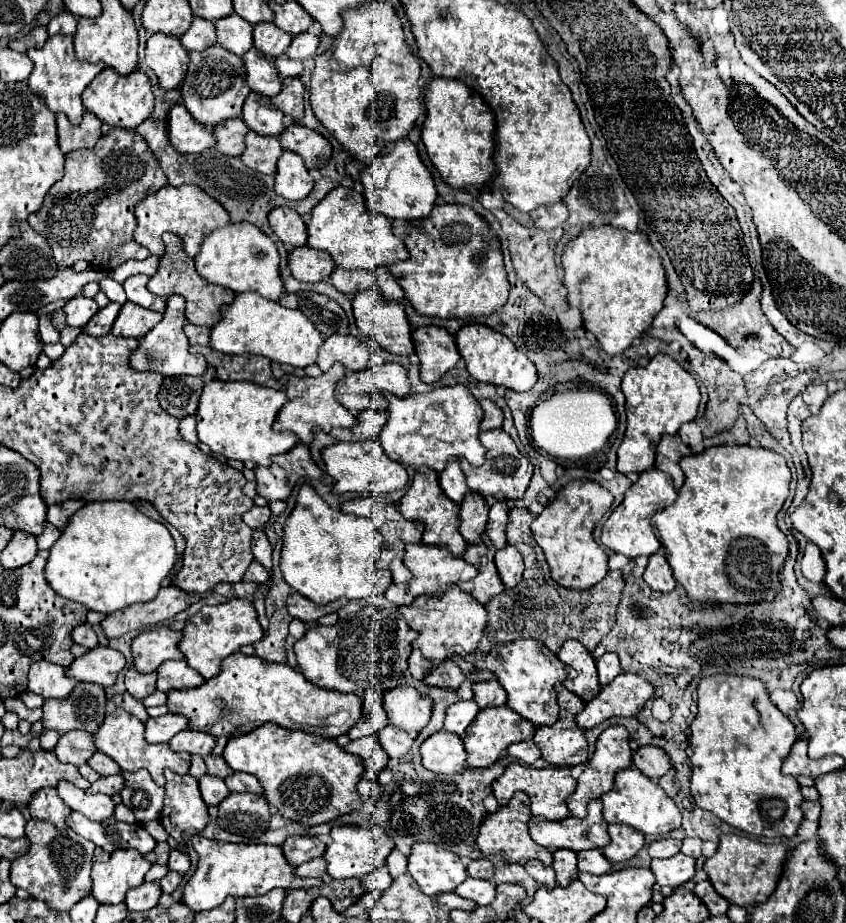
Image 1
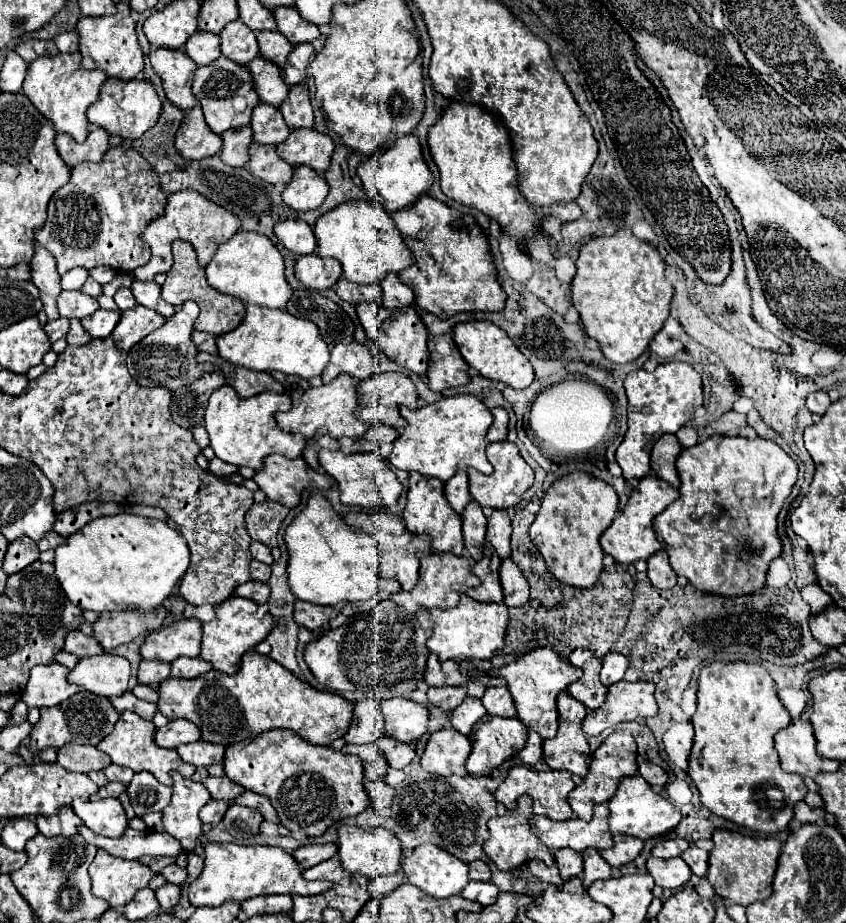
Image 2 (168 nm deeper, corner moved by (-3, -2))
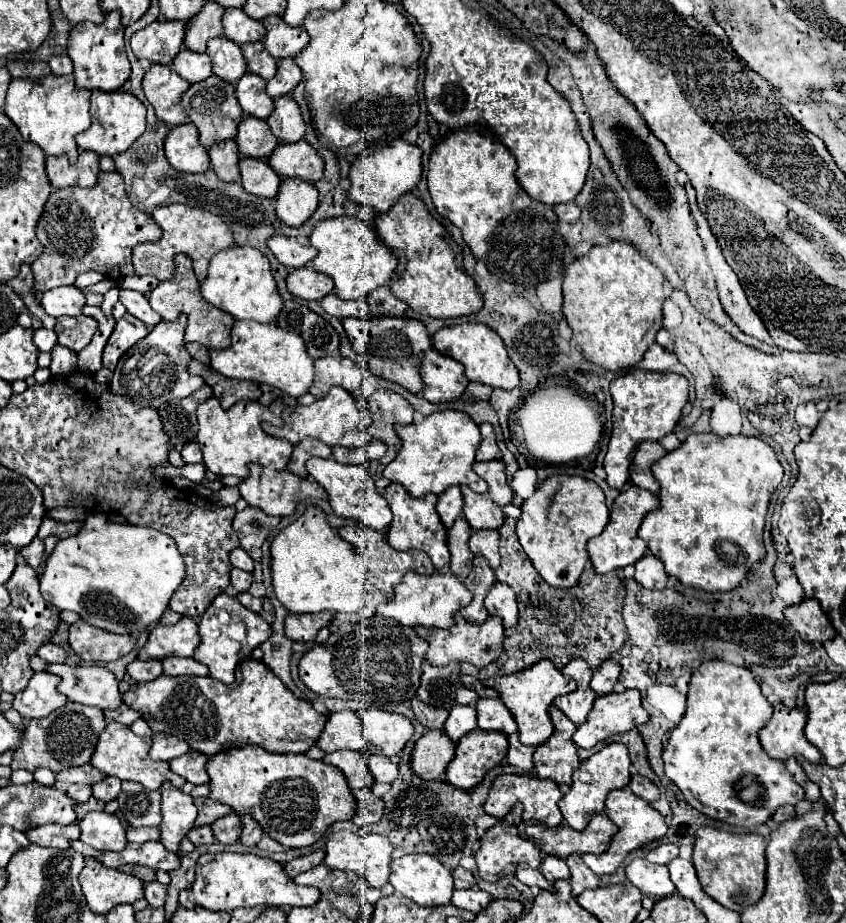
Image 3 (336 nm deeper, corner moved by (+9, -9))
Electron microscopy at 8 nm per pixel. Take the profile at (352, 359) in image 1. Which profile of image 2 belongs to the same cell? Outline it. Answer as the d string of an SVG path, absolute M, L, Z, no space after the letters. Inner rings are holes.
M357 341L337 343L331 349L331 361L325 367L321 379L323 379L323 383L329 383L337 375L349 373L351 377L361 381L361 379L371 377L375 371L377 371L377 363L373 361L371 351L365 345L361 345Z

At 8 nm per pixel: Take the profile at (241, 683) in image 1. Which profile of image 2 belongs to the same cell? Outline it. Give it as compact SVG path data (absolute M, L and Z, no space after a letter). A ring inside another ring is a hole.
M255 651L243 655L239 671L231 677L219 671L209 671L197 679L167 677L159 685L157 707L167 719L183 717L193 721L201 729L203 741L221 745L231 745L269 729L291 729L313 745L331 745L339 737L347 743L363 745L385 735L385 721L375 699L363 699L353 709L353 703L345 697L311 687L271 657Z

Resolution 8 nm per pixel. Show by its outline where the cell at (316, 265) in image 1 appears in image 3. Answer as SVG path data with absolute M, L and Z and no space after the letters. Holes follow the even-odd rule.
M305 266L287 276L287 288L295 298L319 300L333 292L333 280L327 274L319 274L317 270Z

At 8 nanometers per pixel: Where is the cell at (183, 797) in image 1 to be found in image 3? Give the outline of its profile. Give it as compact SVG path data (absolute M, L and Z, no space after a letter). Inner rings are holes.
M163 782L161 786L161 814L163 822L159 826L161 830L161 844L177 852L179 842L187 836L187 832L193 828L193 822L197 818L197 808L193 804L193 798L179 788L175 788L171 782Z

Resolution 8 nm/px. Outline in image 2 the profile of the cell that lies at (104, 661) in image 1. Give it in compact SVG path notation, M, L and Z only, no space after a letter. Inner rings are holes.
M111 653L85 657L75 665L67 679L69 683L75 683L95 695L103 695L107 699L117 697L127 691L129 661Z

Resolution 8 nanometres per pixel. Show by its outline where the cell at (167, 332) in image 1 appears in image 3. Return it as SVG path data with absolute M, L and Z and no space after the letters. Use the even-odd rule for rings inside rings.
M181 314L175 322L163 320L143 340L131 346L117 362L115 376L111 380L111 392L119 396L127 396L139 406L159 408L161 404L167 404L171 400L187 398L197 388L201 388L203 378L191 376L187 372L191 354L185 350L185 340L183 340L185 324L187 324L185 314Z

